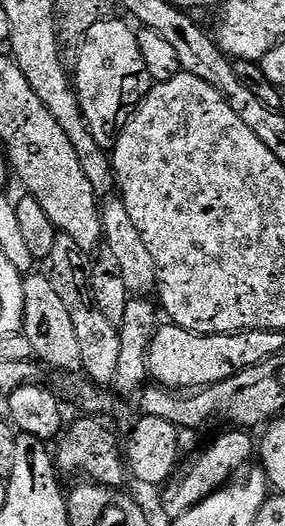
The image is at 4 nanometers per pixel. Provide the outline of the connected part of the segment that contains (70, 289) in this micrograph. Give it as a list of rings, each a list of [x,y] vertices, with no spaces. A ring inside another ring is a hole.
[[[57,233],[54,240],[54,252],[50,259],[50,277],[59,298],[66,304],[70,317],[74,320],[74,332],[78,336],[78,345],[82,351],[80,365],[83,373],[88,373],[95,385],[104,388],[115,383],[118,372],[118,351],[120,348],[120,331],[117,326],[110,324],[92,299],[92,290],[88,286],[90,273],[90,258],[71,236]]]

